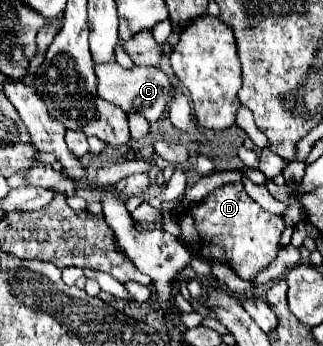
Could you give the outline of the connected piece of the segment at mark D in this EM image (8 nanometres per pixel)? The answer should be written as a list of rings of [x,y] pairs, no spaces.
[[[228,183],[214,189],[202,203],[192,205],[186,213],[178,215],[178,225],[182,239],[190,245],[190,251],[196,257],[224,261],[246,281],[252,281],[278,255],[278,239],[284,231],[282,217],[264,211],[250,199],[242,183]]]

